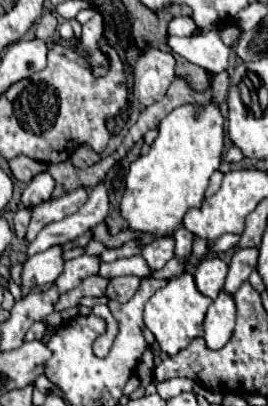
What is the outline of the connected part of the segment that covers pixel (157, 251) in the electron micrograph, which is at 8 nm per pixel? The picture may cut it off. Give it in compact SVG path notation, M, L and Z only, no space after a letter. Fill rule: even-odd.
M160 237L160 239L154 239L152 243L148 243L142 253L140 253L146 261L146 265L156 271L156 269L162 269L172 257L174 257L174 241L172 237Z

